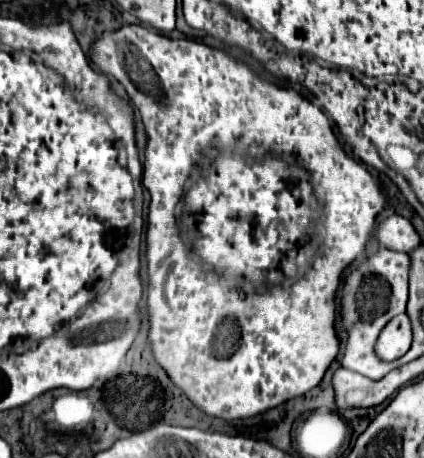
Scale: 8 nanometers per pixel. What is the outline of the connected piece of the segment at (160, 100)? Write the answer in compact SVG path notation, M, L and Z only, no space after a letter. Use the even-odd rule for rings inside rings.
M124 25L124 27L120 27L120 29L116 29L116 31L108 31L108 33L102 33L102 35L100 35L100 37L96 37L96 41L94 41L94 43L92 43L92 45L90 45L90 59L92 59L92 63L94 63L94 65L96 65L96 67L98 67L98 69L100 69L100 73L104 73L104 75L110 75L110 73L112 73L112 77L114 77L114 79L118 79L118 81L120 81L120 83L122 83L122 85L124 85L124 89L126 89L126 95L128 95L128 103L130 103L130 105L132 105L132 109L134 109L134 113L136 113L136 115L138 115L138 117L140 117L140 119L142 119L142 123L144 123L144 127L146 127L146 163L144 163L144 175L142 175L142 185L144 185L144 187L146 187L146 189L148 189L148 191L150 191L150 213L148 213L148 231L146 231L146 261L148 261L148 299L146 299L146 307L148 307L148 321L150 321L150 329L148 329L148 343L150 343L150 345L152 345L152 353L154 353L154 357L156 357L156 363L158 363L158 365L160 365L160 367L162 367L162 369L164 369L164 371L166 371L166 373L168 373L168 375L170 375L170 381L172 381L172 383L174 383L174 385L176 385L176 387L178 387L178 389L182 389L182 393L184 393L184 395L186 395L186 397L188 397L188 399L190 399L190 401L192 401L192 403L194 403L194 407L198 407L198 409L200 409L200 411L202 411L202 413L206 413L206 415L208 415L208 417L218 417L218 419L226 419L226 421L234 421L234 419L248 419L248 417L254 417L254 415L256 415L256 413L258 413L258 415L260 415L260 413L264 413L264 411L268 411L268 409L274 409L274 407L278 407L278 405L282 405L282 403L286 403L286 401L290 401L290 399L294 399L294 397L300 397L300 395L304 395L304 393L308 393L308 391L310 391L310 389L314 389L314 387L316 387L316 385L318 385L318 383L320 383L320 381L322 381L322 377L324 377L324 373L326 373L326 369L328 369L328 367L330 367L330 363L332 363L332 361L334 361L334 359L336 359L336 355L338 355L338 351L340 351L340 339L338 339L338 335L336 335L336 329L334 329L334 319L336 319L336 291L338 291L338 287L340 287L340 281L342 281L342 273L344 273L344 271L346 271L346 269L348 269L348 267L350 267L350 265L352 265L352 263L356 263L356 261L358 261L358 259L360 259L360 257L362 257L362 255L364 255L364 251L366 251L366 245L368 245L368 239L370 239L370 235L372 235L372 233L374 233L374 229L376 229L376 219L378 219L378 215L380 215L380 213L382 213L382 211L384 211L384 203L386 203L386 201L384 201L384 195L382 195L382 191L380 191L380 185L378 185L378 181L376 181L376 179L374 179L374 177L372 177L372 175L370 175L370 171L368 171L368 169L366 169L366 167L364 167L364 165L362 165L362 163L360 163L360 161L356 161L356 159L352 159L352 157L348 157L348 155L346 155L346 153L344 153L344 149L342 149L342 145L340 145L340 141L338 141L338 139L336 139L336 135L334 135L334 131L332 131L332 125L330 125L330 121L328 121L328 117L326 117L326 115L324 115L324 113L322 113L322 109L320 109L320 107L316 107L316 105L314 105L314 103L312 103L312 101L308 101L308 99L306 99L306 97L304 97L304 95L300 95L300 93L298 93L298 91L296 91L296 89L292 89L292 87L280 87L280 85L276 85L276 83L270 83L270 81L266 81L266 79L262 79L262 77L260 77L260 75L258 75L258 73L256 73L256 71L254 71L254 69L252 69L252 67L250 67L250 65L246 65L246 63L242 63L242 61L238 61L238 59L234 59L234 57L232 57L232 55L228 55L228 53L226 53L226 51L222 51L222 49L214 49L214 47L208 47L208 45L204 45L204 43L198 43L198 41L192 41L192 39L170 39L170 37L166 37L166 35L160 35L160 33L158 33L158 31L152 31L152 27L148 27L148 25ZM252 143L262 143L262 145L264 145L264 149L268 149L268 151L272 151L272 153L268 153L268 155L264 155L264 157L260 157L260 159L258 159L258 161L250 161L250 163L246 163L246 159L244 159L244 153L246 153L246 151L248 151L248 147L250 147L250 145L252 145ZM292 157L298 157L298 161L296 161L296 163L294 163L294 161L292 161ZM202 163L206 163L206 165L208 165L208 167L206 167L206 175L202 175ZM226 323L230 323L230 325L234 325L234 335L224 335L224 333L222 333L222 331L220 331L220 327L222 327L222 325L226 325Z

